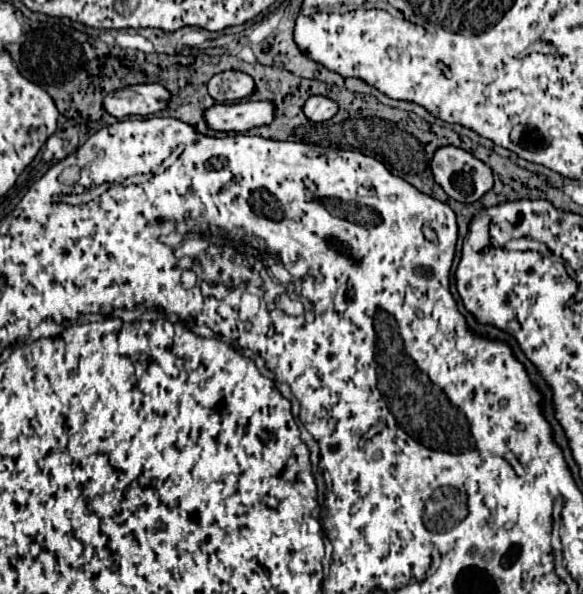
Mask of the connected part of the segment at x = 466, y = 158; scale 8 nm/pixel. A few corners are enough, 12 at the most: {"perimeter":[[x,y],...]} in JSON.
{"perimeter":[[453,145],[435,151],[443,191],[475,203],[493,187],[491,169]]}

